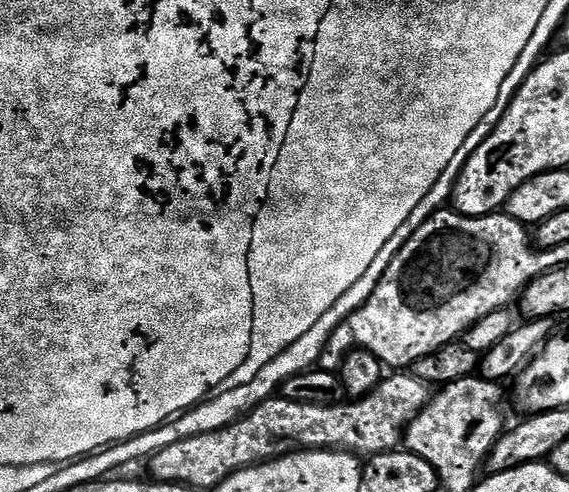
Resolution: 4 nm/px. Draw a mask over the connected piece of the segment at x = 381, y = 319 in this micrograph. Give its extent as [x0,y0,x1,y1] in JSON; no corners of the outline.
[317,208,547,371]

